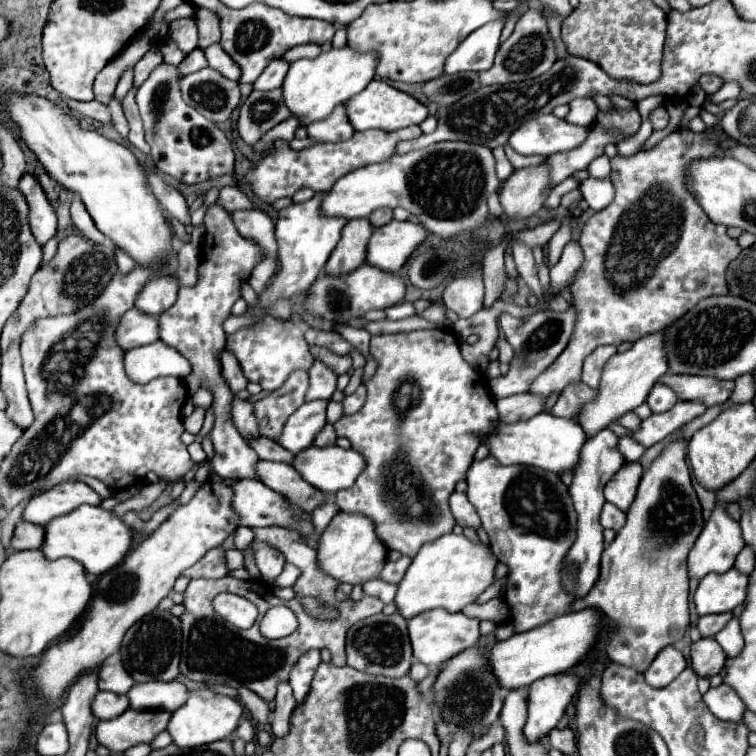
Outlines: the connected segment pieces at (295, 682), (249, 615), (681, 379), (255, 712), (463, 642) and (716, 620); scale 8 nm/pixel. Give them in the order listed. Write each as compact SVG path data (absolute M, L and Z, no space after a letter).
M320 650L306 652L294 664L288 682L290 682L292 690L294 690L294 698L296 698L298 704L302 704L306 694L310 692L310 682L312 682L312 676L314 676L314 670L318 668L318 664L320 664Z
M218 594L214 598L214 610L236 628L250 628L258 618L256 606L238 594Z
M666 372L658 382L664 386L670 386L680 400L700 400L704 406L726 402L726 398L730 398L734 390L732 380L672 374L672 372Z
M238 688L238 698L250 710L254 722L258 722L258 724L266 724L268 722L270 708L268 708L266 700L262 700L258 694L254 694L252 690L246 690L246 688Z
M442 608L428 610L428 612L422 612L414 618L410 618L408 620L408 634L410 634L412 648L414 648L414 658L420 660L422 664L430 666L430 668L436 668L436 666L444 664L446 660L450 660L450 656L456 656L464 648L476 646L476 642L480 638L476 618L468 618L462 612L450 614Z
M726 612L726 614L712 614L712 616L700 616L700 620L698 620L698 630L700 630L700 634L702 636L716 636L726 624L728 624L728 620L732 618L732 614L730 612Z

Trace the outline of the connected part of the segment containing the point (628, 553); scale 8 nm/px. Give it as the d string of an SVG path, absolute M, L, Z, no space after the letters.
M672 440L664 446L660 456L650 464L644 472L634 504L626 514L624 528L616 534L614 542L602 554L602 570L600 580L594 590L582 600L572 604L574 610L582 610L588 606L600 608L614 630L608 640L608 658L622 666L630 666L638 672L644 672L646 666L656 658L656 654L680 640L690 624L688 616L688 566L686 558L692 550L698 534L702 532L702 508L696 498L696 492L690 482L690 470L686 464L686 440Z

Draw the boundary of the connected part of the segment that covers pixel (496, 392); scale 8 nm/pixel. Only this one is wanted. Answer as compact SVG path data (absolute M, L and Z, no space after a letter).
M570 306L566 312L538 312L532 318L526 320L518 320L510 314L502 314L500 316L500 328L506 336L506 340L510 342L510 346L514 348L514 358L510 362L510 370L506 376L500 378L492 378L488 382L488 392L492 398L506 398L506 396L514 396L520 392L528 392L530 388L530 380L534 380L538 374L542 374L542 370L546 370L566 348L574 324L576 324L576 308Z

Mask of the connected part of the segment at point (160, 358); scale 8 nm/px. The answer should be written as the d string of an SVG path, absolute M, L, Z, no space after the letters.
M162 340L128 350L124 356L126 374L132 382L146 384L160 376L186 378L190 374L188 360Z

